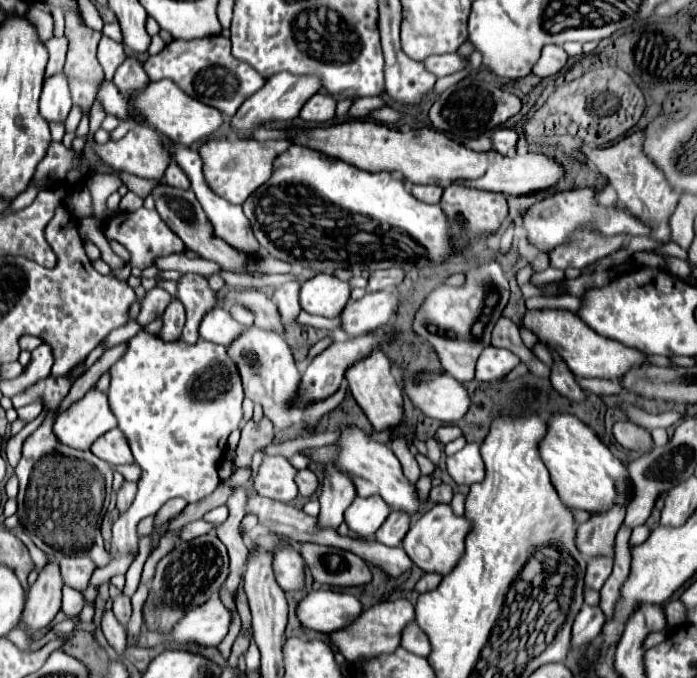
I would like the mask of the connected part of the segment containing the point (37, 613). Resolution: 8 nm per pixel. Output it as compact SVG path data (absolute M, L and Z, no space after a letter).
M48 563L40 573L36 583L28 589L28 603L22 613L24 627L34 639L42 629L48 629L60 611L62 599L62 577L56 563Z

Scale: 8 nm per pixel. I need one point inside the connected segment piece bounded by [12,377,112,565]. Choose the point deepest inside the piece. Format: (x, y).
(62, 499)

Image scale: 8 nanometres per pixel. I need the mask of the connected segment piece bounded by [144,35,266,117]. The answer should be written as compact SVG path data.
M222 35L190 41L174 39L158 55L148 57L144 69L150 81L172 79L186 95L204 105L220 109L228 117L232 117L238 107L266 83L266 79L258 71L252 71L252 67L244 67L244 63L240 63L240 59L230 53L230 39Z

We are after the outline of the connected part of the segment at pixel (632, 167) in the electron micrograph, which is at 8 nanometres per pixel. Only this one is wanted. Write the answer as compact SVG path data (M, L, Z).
M636 131L612 147L590 149L587 145L583 145L581 151L604 177L608 177L610 185L618 193L618 203L624 203L624 207L628 207L628 211L632 211L634 215L640 215L640 219L648 219L648 223L656 223L656 231L652 233L652 237L666 243L670 241L668 217L674 213L678 205L680 191L668 183L662 169L644 153L642 149L644 139L646 139L646 131Z

